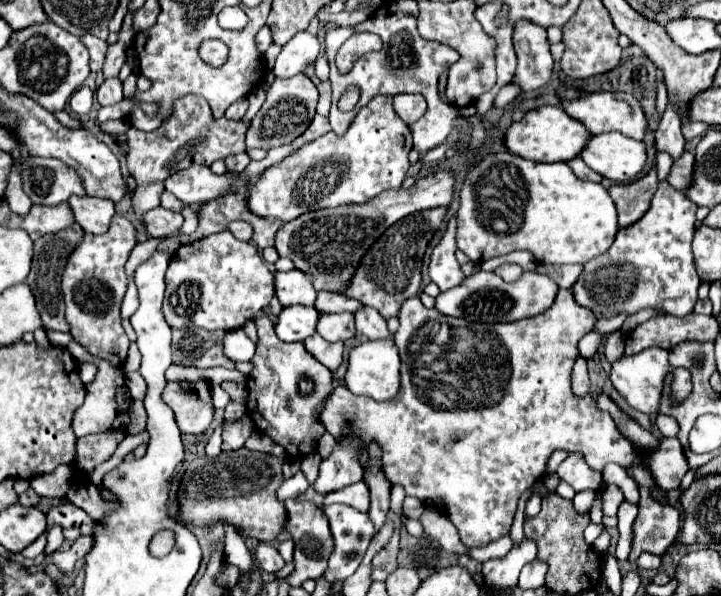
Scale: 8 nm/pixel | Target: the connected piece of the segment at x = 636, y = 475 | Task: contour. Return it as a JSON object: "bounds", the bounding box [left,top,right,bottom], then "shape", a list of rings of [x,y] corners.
{"bounds":[629,466,681,562],"shape":[[[635,466],[633,470],[629,470],[629,476],[639,484],[639,492],[641,492],[641,500],[639,500],[639,516],[633,522],[633,542],[631,542],[631,554],[629,554],[629,562],[635,562],[639,558],[639,554],[643,552],[651,552],[651,554],[665,554],[667,548],[675,542],[677,532],[681,528],[681,518],[679,512],[673,506],[661,506],[659,502],[655,502],[649,496],[649,488],[655,484],[653,478],[649,476],[649,472],[645,472],[643,466]]]}

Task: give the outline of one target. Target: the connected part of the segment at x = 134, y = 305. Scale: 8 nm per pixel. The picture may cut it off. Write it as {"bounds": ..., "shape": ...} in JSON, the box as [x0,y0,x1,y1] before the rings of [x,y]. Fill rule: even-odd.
{"bounds":[121,278,139,318],"shape":[[[134,278],[128,279],[127,292],[124,296],[121,305],[121,317],[128,318],[132,316],[139,307],[139,298],[137,286],[134,283]]]}

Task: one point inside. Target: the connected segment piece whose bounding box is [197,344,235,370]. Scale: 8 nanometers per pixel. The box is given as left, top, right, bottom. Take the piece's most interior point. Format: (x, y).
(214, 356)

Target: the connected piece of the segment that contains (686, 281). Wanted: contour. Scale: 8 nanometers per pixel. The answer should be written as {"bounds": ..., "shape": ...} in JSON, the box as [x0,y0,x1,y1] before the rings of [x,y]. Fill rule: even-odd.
{"bounds":[571,182,701,316],"shape":[[[659,182],[649,212],[635,224],[621,228],[613,246],[603,256],[583,266],[579,280],[571,288],[575,302],[601,316],[615,316],[621,312],[635,314],[643,308],[653,308],[671,316],[693,312],[697,288],[701,284],[691,254],[695,210],[697,204],[683,192],[667,182]]]}

